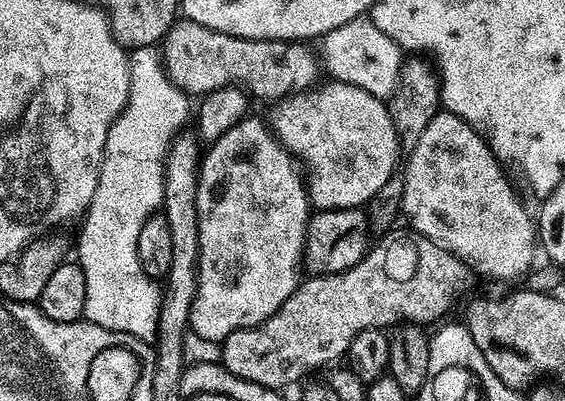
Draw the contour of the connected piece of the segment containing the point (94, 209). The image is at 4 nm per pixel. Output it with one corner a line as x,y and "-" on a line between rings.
156,46
132,48
129,51
129,68
131,89
127,105
107,133
107,145
103,145
103,161
99,169
99,185
95,185
95,197
91,197
91,205
85,210
83,222
80,224
81,236
77,239
75,259
81,264
83,277
87,277
84,318
103,329
131,333
137,339
153,341
157,338
162,288
158,280
143,273
143,265
139,265
139,229
143,227
143,221
162,210
165,154
178,131
188,124
185,122
188,119
190,122
191,99
165,72
162,52

